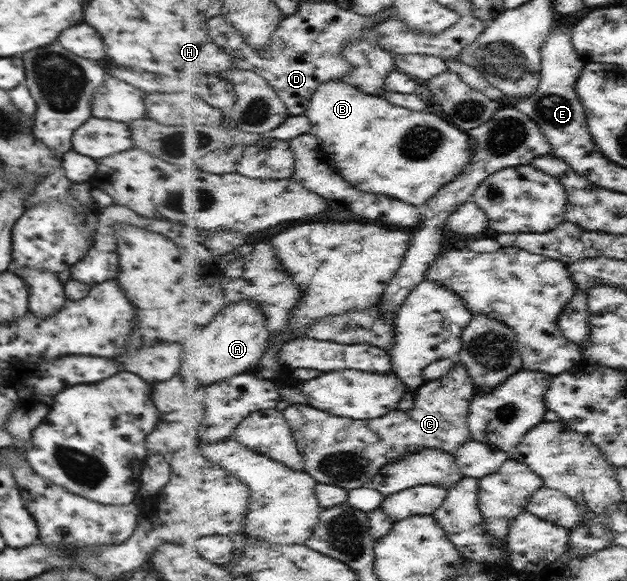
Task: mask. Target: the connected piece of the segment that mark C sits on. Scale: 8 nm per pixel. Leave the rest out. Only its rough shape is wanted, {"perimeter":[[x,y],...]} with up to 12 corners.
{"perimeter":[[462,360],[371,420],[284,413],[319,482],[348,490],[430,447],[474,440]]}

